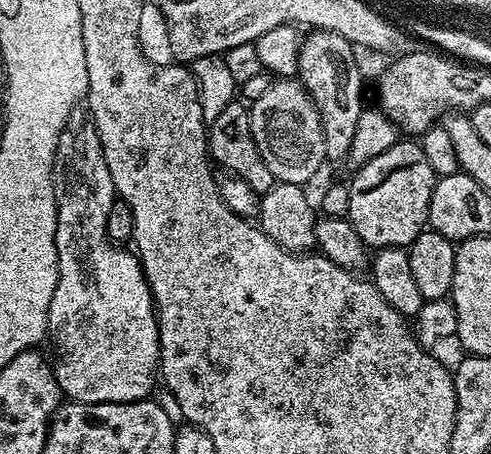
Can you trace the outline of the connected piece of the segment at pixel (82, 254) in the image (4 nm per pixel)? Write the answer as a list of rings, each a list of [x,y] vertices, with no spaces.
[[[75,108],[58,138],[54,157],[54,195],[58,205],[58,283],[48,308],[48,338],[54,341],[52,369],[58,387],[69,401],[84,404],[141,402],[149,399],[154,381],[159,381],[162,361],[158,311],[137,253],[133,249],[125,250],[127,247],[111,239],[106,230],[116,195],[98,129],[92,115],[85,109]]]

